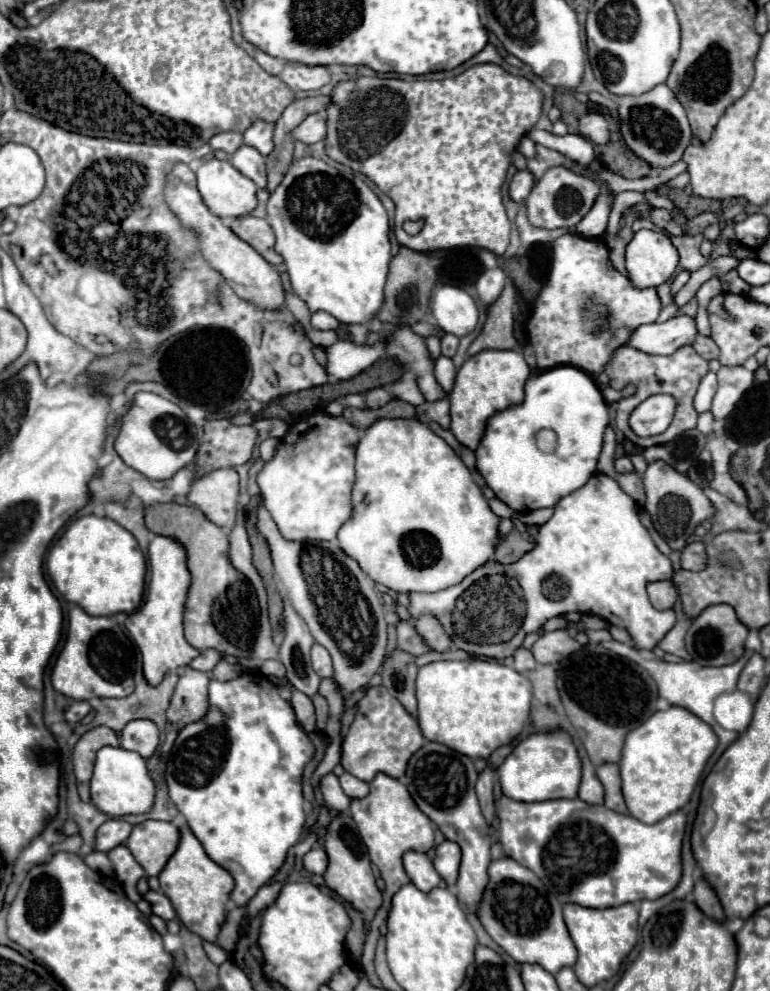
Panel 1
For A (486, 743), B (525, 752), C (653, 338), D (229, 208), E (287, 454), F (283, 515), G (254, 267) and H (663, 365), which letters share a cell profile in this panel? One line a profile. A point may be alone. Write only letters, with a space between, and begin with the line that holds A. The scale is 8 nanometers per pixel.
A
B
C
D
E F
G
H

